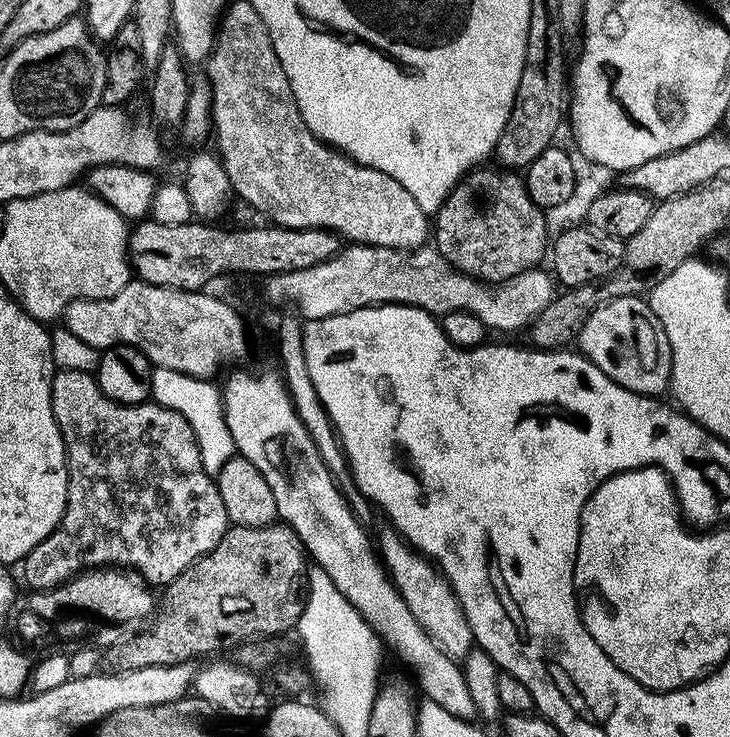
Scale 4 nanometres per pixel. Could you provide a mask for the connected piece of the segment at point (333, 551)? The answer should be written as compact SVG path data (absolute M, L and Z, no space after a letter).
M272 368L261 372L232 372L222 384L224 417L237 453L258 466L274 494L277 517L301 539L311 563L330 574L330 582L346 594L350 606L362 614L381 641L388 640L389 646L404 659L405 666L416 675L414 684L423 699L438 702L442 710L450 710L455 717L472 720L476 711L463 667L442 654L430 634L426 634L414 614L410 614L410 606L406 606L402 594L392 585L391 576L374 551L373 541L372 544L368 541L363 526L344 501L336 485L337 477L324 465L310 434L306 434L306 426L302 426L294 410L281 373Z

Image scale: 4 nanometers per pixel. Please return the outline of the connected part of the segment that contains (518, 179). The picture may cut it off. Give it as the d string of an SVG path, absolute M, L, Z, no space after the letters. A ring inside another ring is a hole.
M477 166L465 174L434 213L434 247L459 272L473 276L475 280L484 280L487 284L501 284L506 278L514 278L514 274L522 274L541 263L540 255L543 252L545 255L550 248L550 232L548 236L545 209L539 208L530 198L519 171L499 166L484 167L488 166Z

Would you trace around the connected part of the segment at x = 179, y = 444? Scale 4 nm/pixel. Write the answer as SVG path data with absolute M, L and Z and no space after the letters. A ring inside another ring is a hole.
M78 370L57 371L52 378L52 409L54 418L60 427L60 433L64 439L64 449L68 455L68 501L64 516L58 522L58 526L30 554L24 557L24 580L32 590L56 588L59 584L65 584L73 576L87 572L90 568L103 568L105 566L119 566L125 570L137 572L141 578L147 580L149 585L167 586L196 559L202 558L210 550L218 546L218 542L229 530L230 521L227 516L226 506L223 505L222 494L219 493L214 477L206 474L202 466L202 458L198 450L198 442L194 438L194 430L190 430L190 422L182 418L174 410L164 408L155 402L143 404L119 404L100 393L96 384L96 377L91 372L79 372Z

